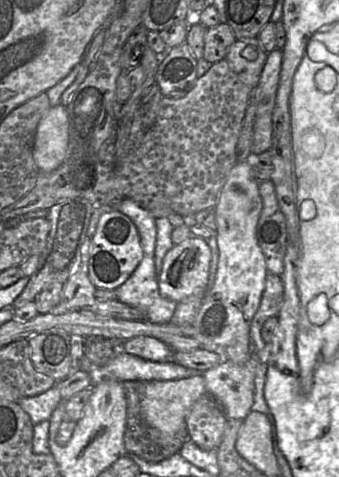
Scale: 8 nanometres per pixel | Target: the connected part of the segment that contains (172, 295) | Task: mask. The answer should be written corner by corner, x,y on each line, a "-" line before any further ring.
191,236
174,245
163,259
158,278
160,294
179,303
189,296
205,293
210,263
211,249
204,239

